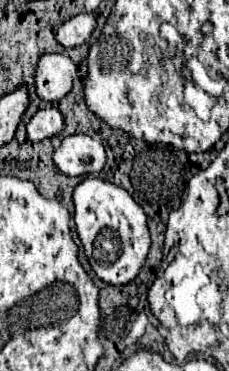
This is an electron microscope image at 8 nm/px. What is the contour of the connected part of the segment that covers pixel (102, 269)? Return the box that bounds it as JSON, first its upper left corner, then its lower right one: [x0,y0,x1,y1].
[74,177,150,285]

